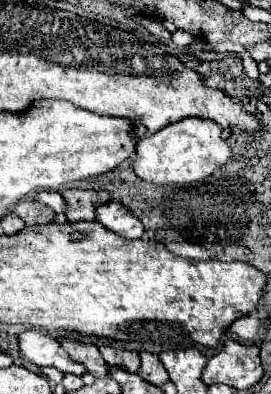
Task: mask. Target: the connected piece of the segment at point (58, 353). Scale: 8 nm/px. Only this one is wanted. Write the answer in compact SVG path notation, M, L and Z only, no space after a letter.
M26 330L18 336L18 348L20 354L34 362L36 366L54 366L64 374L84 374L84 366L76 364L68 358L68 354L60 348L60 344L42 330Z

